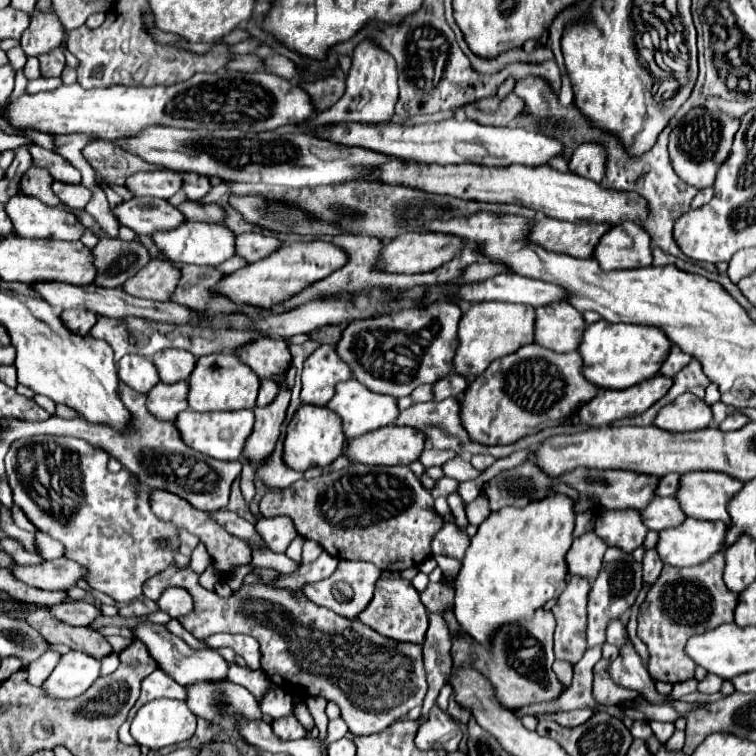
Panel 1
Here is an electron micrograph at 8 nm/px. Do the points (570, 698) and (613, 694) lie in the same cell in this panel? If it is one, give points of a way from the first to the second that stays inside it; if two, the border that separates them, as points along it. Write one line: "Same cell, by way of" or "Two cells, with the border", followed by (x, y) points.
Two cells, with the border (602, 658), (593, 669), (594, 677), (592, 682), (592, 696), (595, 698), (595, 701), (597, 703), (600, 703), (601, 705), (619, 706)

